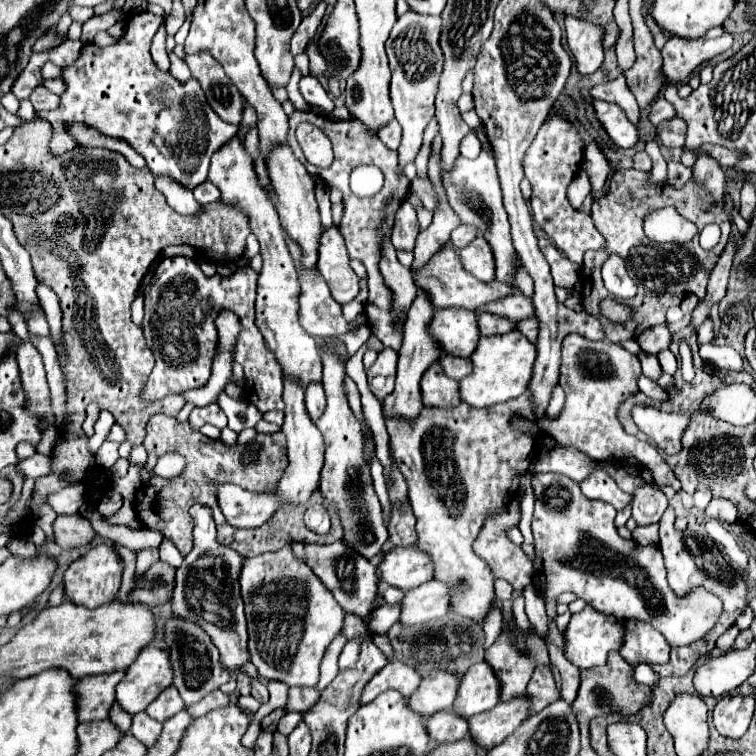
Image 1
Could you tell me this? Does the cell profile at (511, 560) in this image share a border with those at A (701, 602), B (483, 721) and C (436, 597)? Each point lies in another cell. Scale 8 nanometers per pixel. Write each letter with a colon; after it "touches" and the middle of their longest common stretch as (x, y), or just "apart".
A: touches (533, 572)
B: apart
C: apart

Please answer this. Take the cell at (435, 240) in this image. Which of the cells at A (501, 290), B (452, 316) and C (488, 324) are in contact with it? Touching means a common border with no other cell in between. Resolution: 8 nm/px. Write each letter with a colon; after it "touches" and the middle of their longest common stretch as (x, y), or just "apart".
A: touches (430, 257)
B: apart
C: apart

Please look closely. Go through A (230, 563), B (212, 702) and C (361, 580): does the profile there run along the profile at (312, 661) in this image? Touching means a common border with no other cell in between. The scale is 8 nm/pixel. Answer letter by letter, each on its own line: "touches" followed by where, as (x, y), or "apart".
A: touches (243, 610)
B: apart
C: touches (318, 578)

